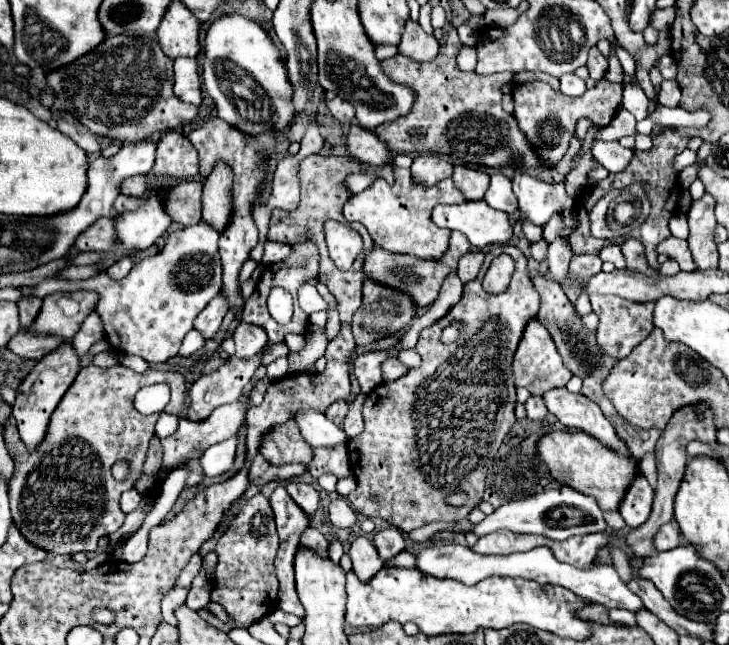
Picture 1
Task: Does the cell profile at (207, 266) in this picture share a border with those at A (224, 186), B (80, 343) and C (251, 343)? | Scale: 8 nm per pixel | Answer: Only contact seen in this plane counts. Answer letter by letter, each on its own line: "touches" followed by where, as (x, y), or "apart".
A: touches (211, 226)
B: touches (100, 323)
C: apart

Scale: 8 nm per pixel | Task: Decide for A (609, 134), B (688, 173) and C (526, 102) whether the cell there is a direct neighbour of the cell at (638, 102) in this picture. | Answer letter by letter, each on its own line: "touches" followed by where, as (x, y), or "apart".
A: touches (629, 112)
B: apart
C: touches (622, 95)

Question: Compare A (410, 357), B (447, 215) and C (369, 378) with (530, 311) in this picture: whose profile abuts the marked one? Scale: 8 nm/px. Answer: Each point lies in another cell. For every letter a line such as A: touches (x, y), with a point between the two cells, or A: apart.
A: touches (419, 356)
B: touches (497, 244)
C: touches (373, 388)

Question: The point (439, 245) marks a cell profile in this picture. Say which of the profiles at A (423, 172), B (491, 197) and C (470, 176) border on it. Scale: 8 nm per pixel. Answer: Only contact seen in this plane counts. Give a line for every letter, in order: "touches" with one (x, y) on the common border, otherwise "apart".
A: touches (424, 184)
B: apart
C: touches (458, 188)

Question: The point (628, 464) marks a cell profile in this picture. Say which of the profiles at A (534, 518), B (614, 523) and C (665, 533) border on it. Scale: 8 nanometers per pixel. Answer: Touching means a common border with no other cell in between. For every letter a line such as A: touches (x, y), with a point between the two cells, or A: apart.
A: touches (584, 493)
B: touches (610, 510)
C: apart

